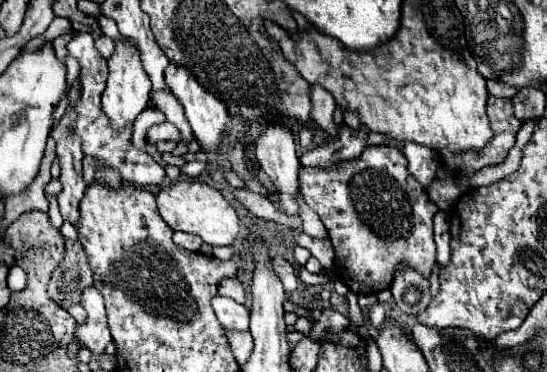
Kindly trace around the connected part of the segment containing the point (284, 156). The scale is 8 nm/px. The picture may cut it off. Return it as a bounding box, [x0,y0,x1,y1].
[256,125,302,217]

